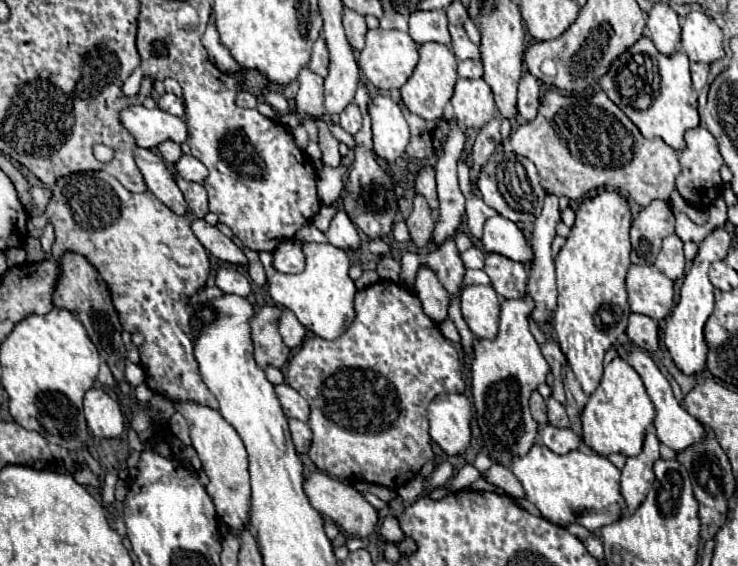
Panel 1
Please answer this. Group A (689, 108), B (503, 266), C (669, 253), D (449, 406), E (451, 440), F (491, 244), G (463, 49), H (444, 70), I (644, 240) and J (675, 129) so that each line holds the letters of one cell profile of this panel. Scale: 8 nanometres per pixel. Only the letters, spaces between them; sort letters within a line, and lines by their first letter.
A J
B
C
D E
F
G
H
I

